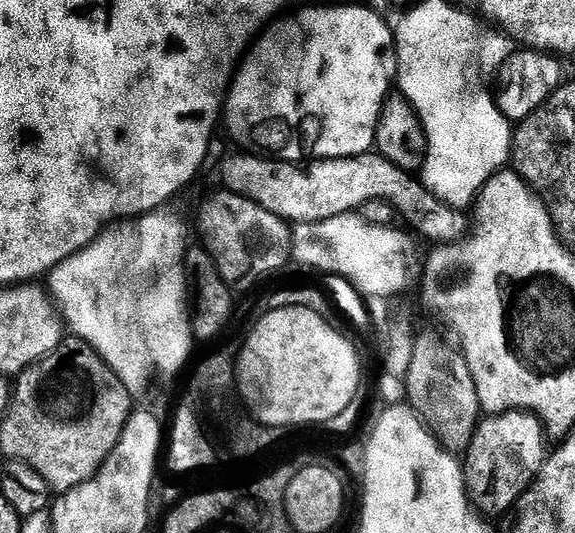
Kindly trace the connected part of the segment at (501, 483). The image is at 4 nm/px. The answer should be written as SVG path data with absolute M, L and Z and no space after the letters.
M501 411L480 418L465 448L467 493L472 504L483 513L512 510L541 473L549 454L547 442L543 420L530 411Z

